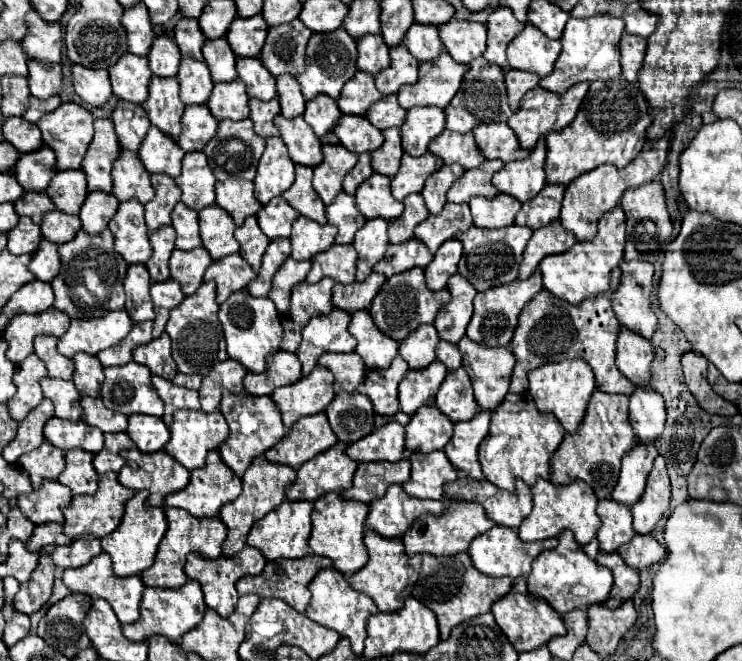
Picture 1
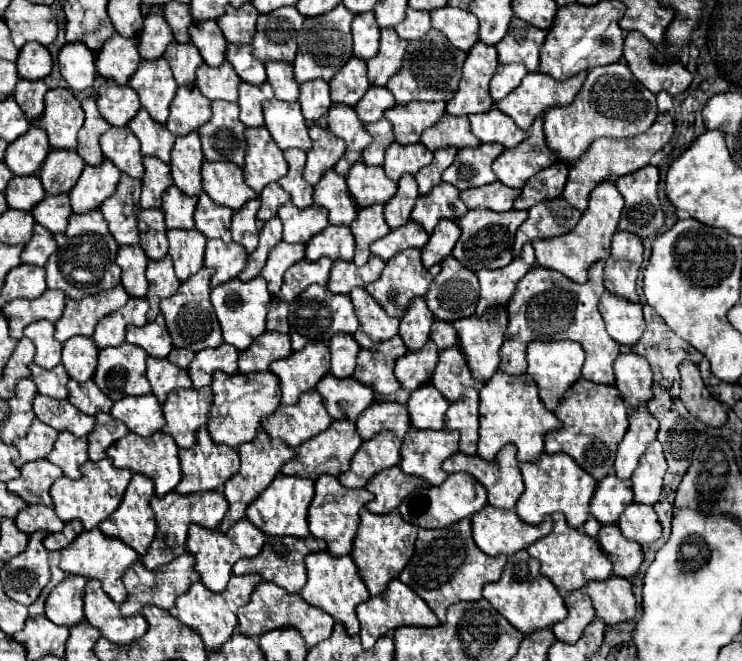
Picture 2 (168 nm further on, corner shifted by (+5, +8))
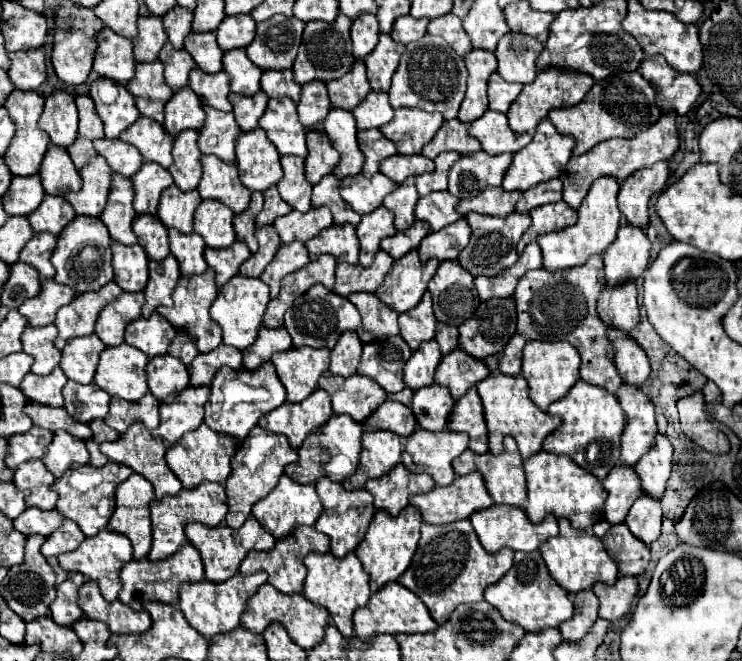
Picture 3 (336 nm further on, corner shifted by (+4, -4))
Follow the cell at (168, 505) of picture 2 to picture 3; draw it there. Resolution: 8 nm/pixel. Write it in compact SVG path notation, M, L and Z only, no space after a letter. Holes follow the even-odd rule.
M202 482L194 490L180 490L176 496L164 496L162 500L150 502L150 518L152 518L154 540L152 540L152 550L148 554L148 560L158 562L158 560L170 558L174 552L178 552L186 544L184 528L188 524L200 522L200 524L212 528L212 526L222 524L226 512L228 512L228 508L226 508L224 486L216 484L216 482Z

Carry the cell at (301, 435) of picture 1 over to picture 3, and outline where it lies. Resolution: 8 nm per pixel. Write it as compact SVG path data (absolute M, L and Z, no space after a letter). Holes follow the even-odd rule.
M316 388L316 392L308 396L308 400L302 400L300 404L284 402L280 408L262 416L258 420L258 426L262 430L286 436L292 448L298 450L304 438L312 432L318 432L332 414L330 396L324 390Z

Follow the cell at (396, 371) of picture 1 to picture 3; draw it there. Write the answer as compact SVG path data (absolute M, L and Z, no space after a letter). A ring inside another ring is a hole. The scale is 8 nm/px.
M390 336L386 340L370 342L364 346L358 374L378 382L388 394L400 392L404 388L402 368L412 356L412 350L400 336Z

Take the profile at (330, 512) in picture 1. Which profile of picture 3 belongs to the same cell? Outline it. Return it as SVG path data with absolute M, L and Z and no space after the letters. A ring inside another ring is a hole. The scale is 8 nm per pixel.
M320 478L316 482L316 490L318 496L324 504L324 512L320 514L320 518L316 520L314 528L322 534L326 534L330 538L330 552L336 558L344 558L348 552L352 552L360 540L366 534L366 528L374 516L374 504L372 504L372 496L366 490L356 490L356 492L348 492L344 490L342 484L336 484L328 478Z

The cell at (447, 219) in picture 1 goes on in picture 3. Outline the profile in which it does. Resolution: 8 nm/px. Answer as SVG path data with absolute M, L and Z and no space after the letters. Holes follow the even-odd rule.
M448 190L432 192L432 194L418 200L416 218L428 222L432 230L440 230L440 228L462 218L456 212L456 204L458 204L458 198L452 196Z

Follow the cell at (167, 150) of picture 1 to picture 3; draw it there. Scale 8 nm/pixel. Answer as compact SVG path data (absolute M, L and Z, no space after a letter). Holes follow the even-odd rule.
M140 116L128 130L120 134L122 140L134 144L146 162L156 162L164 168L172 166L172 144L174 140L164 132L160 124Z

